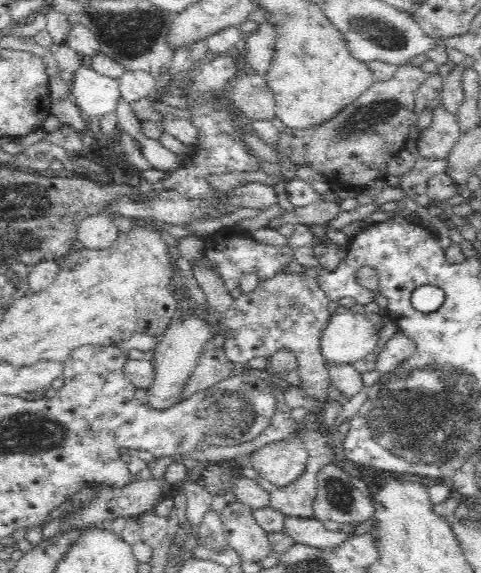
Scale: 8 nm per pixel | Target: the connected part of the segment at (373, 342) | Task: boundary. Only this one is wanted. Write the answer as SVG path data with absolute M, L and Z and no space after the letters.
M354 309L348 313L333 313L322 330L322 355L333 366L352 365L363 360L377 346L377 329L365 312Z

